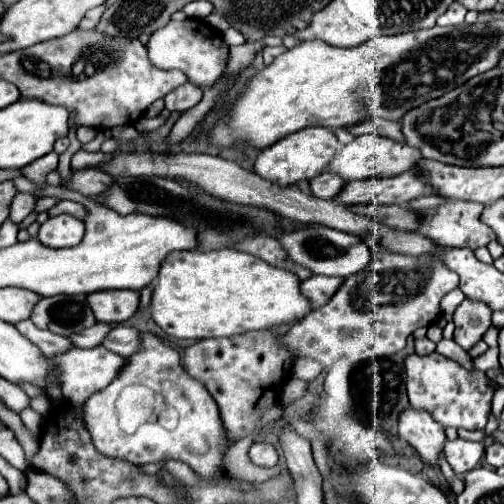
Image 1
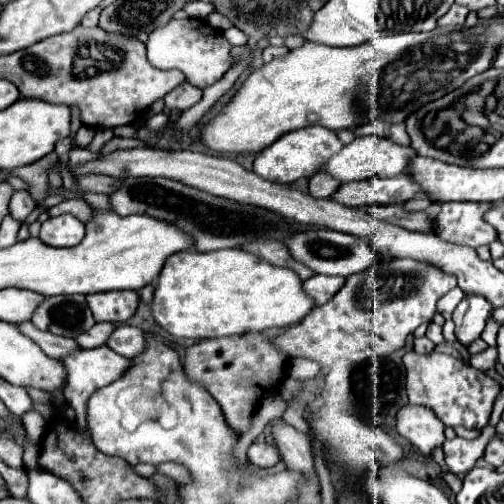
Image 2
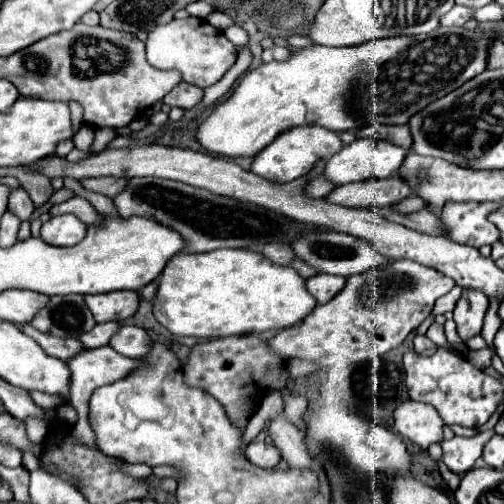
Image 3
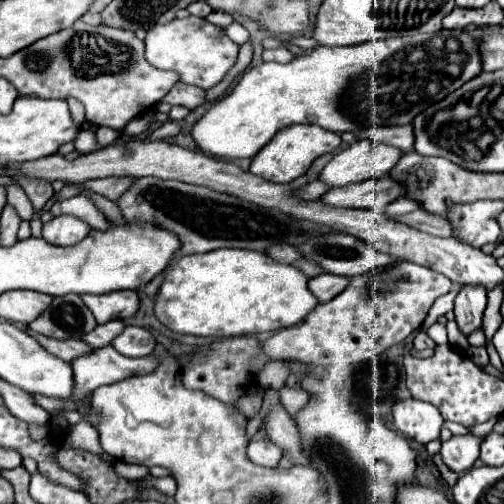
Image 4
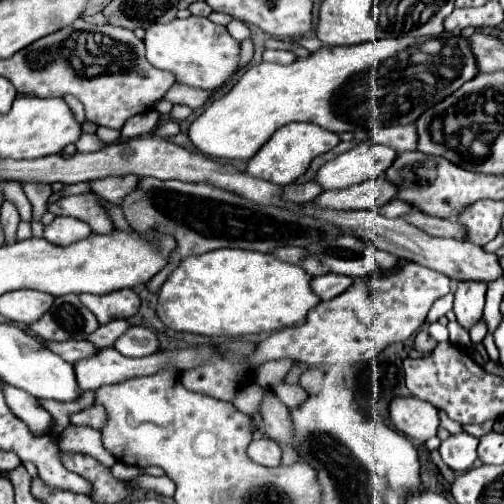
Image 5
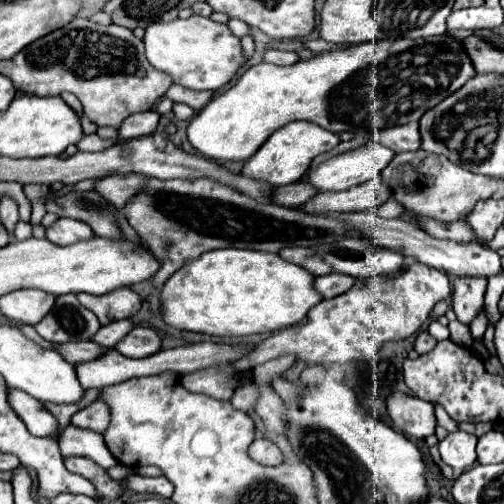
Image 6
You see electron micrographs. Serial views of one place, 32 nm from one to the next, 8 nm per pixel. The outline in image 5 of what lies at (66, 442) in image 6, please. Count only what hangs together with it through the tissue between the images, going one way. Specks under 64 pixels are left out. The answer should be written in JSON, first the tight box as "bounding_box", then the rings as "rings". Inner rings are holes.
{"bounding_box":[58,426,116,468],"rings":[[[76,426],[76,428],[66,428],[60,438],[58,438],[60,450],[64,454],[68,452],[78,452],[78,454],[90,454],[96,460],[100,460],[102,466],[112,468],[116,464],[116,458],[104,448],[102,436],[98,430],[88,428],[88,426]]]}

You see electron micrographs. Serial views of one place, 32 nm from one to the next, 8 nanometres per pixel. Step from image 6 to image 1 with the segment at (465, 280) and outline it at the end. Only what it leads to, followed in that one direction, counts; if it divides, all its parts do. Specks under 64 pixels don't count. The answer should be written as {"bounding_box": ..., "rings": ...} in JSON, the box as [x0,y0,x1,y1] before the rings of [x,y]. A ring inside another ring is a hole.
{"bounding_box":[454,298,492,350],"rings":[[[464,298],[464,302],[454,312],[454,324],[456,324],[454,340],[464,350],[470,350],[490,326],[490,316],[492,316],[492,310],[488,308],[488,304],[480,300]]]}

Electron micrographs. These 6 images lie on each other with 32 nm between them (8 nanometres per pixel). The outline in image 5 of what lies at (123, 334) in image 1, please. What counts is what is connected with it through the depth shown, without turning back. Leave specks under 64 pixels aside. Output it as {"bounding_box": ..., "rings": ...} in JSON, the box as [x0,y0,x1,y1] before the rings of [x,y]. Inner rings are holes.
{"bounding_box":[114,326,160,358],"rings":[[[132,326],[122,336],[122,340],[114,344],[114,348],[120,350],[124,356],[140,358],[140,356],[148,356],[148,354],[158,352],[160,350],[160,342],[158,342],[158,336],[150,328]]]}

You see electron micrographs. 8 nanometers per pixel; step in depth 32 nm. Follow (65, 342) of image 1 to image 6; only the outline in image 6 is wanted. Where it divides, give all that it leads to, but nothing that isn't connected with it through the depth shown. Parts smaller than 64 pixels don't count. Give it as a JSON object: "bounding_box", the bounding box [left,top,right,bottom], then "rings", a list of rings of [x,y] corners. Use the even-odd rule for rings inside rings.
{"bounding_box":[56,342,106,364],"rings":[[[76,342],[76,344],[64,344],[56,348],[64,360],[68,360],[70,364],[80,364],[80,362],[90,362],[92,358],[98,358],[106,352],[106,348],[102,348],[100,344],[94,344],[94,342]]]}

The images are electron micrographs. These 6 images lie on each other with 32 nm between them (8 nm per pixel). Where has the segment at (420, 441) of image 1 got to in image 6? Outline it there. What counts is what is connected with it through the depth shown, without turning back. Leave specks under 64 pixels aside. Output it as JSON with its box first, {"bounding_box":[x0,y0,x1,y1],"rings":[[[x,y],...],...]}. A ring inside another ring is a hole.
{"bounding_box":[386,390,436,438],"rings":[[[392,390],[386,396],[386,408],[394,422],[394,428],[402,434],[414,438],[428,438],[434,434],[436,416],[430,402],[408,396],[400,390]]]}

